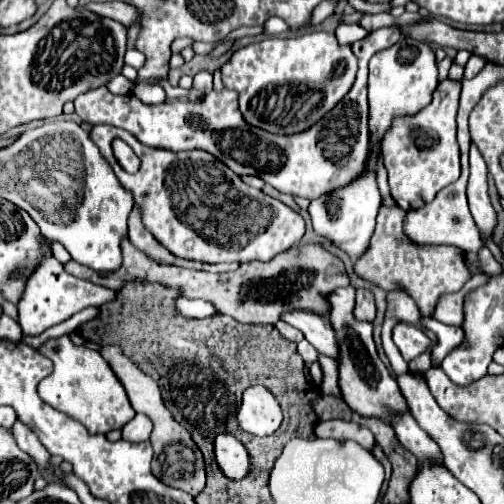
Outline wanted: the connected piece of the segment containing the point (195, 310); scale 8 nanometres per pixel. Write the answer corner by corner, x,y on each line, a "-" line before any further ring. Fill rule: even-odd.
178,297
176,303
174,303
174,309
178,315
182,317
210,317
214,315
214,305
210,305
208,301
202,301
202,299
184,299
184,297

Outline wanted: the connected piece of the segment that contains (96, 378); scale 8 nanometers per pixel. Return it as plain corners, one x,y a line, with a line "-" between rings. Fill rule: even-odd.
58,337
40,347
40,351
54,361
54,371
40,381
38,395
54,409
80,421
90,433
108,433
110,429
122,429
136,411
128,405
128,395
120,385
120,379
112,373
110,365
98,351
70,343
68,337

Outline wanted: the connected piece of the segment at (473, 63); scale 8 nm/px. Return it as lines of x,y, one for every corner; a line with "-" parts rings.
470,55
466,67
464,67
464,79
472,79
474,75
480,73
480,69
484,67
484,57
476,57
476,55

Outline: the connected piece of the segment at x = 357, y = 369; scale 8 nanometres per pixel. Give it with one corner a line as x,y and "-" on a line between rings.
344,287
336,289
328,295
328,301
332,305
330,311
330,323
336,331
338,343
340,343
340,391
344,401
350,409
360,413
362,417
380,417
384,421
392,421
392,413
404,413
410,411
408,403
404,401
404,395
400,393
400,387
396,385
396,379
390,375
382,359
378,357
374,339
372,339
372,323
356,321
352,315
354,309
354,289

